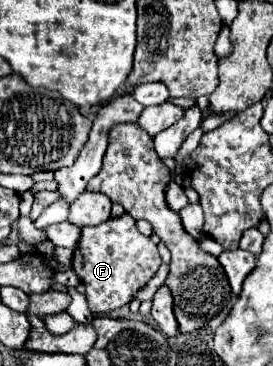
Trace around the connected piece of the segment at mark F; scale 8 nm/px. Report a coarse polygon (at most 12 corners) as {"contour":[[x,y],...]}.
{"contour":[[127,214],[83,228],[73,270],[89,310],[129,304],[159,266]]}

